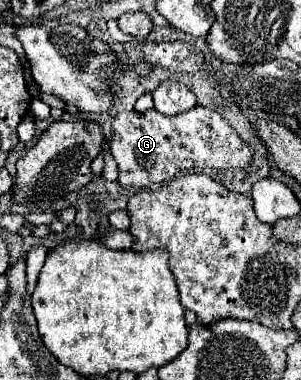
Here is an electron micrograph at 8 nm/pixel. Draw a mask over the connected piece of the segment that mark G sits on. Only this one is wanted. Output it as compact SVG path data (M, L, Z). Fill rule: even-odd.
M196 105L176 115L162 115L156 109L146 113L124 111L114 117L110 151L120 171L120 185L150 189L186 173L204 169L244 169L252 161L252 147L216 111Z

